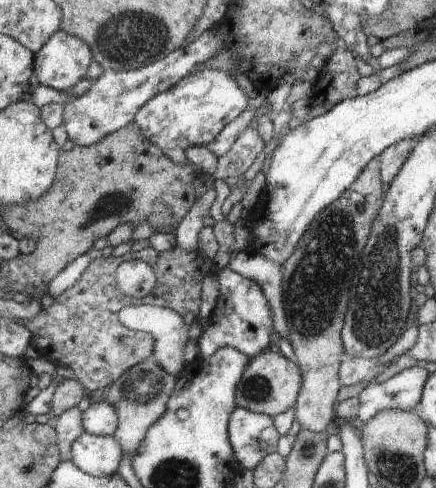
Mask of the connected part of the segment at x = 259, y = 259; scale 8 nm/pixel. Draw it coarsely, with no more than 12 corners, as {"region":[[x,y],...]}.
{"region":[[249,249],[227,267],[259,284],[274,330],[289,341],[282,265]]}

